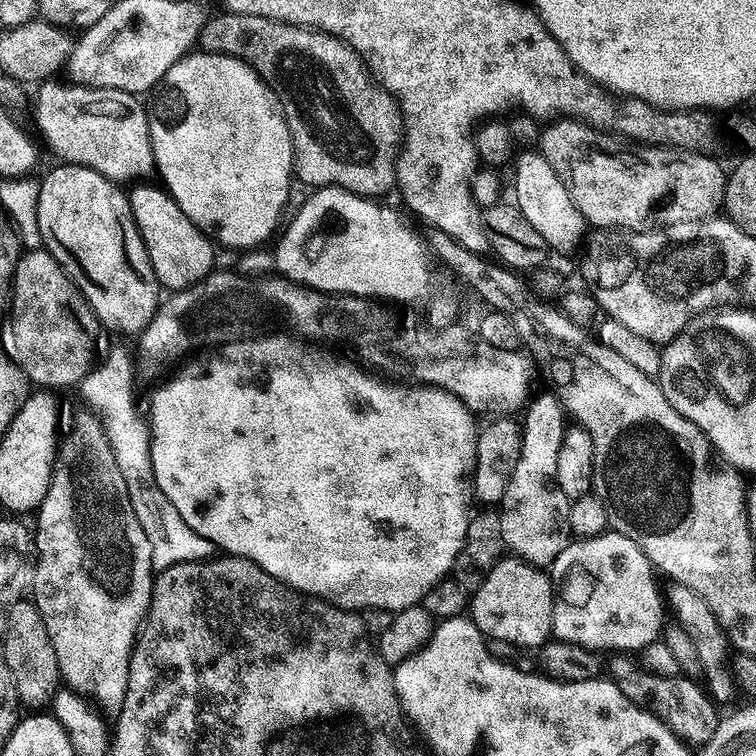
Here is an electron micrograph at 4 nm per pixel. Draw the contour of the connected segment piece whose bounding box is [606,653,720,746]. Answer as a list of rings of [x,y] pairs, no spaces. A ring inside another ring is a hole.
[[[613,653],[606,668],[622,694],[630,698],[640,708],[649,708],[653,715],[659,716],[680,740],[690,746],[702,746],[713,737],[720,721],[717,705],[705,689],[683,675],[665,678],[649,671],[639,661],[627,653]],[[611,658],[611,660],[610,660]]]

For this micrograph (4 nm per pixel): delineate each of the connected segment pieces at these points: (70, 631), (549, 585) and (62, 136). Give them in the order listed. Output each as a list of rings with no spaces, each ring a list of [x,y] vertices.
[[[85,411],[69,422],[65,432],[63,429],[58,440],[56,460],[52,463],[46,498],[34,512],[36,565],[32,568],[30,599],[50,634],[61,681],[77,693],[93,692],[97,700],[95,703],[101,709],[119,710],[128,685],[132,647],[136,644],[152,601],[154,569],[149,539],[134,516],[134,510],[128,512],[130,494],[108,441],[104,422],[96,412]]]
[[[505,555],[486,574],[486,582],[470,596],[470,618],[489,641],[501,640],[516,648],[539,650],[552,636],[554,585],[545,569],[527,564],[520,557]]]
[[[52,78],[47,82],[41,83],[35,89],[36,92],[36,128],[44,135],[44,140],[48,143],[48,148],[57,157],[57,161],[66,164],[77,164],[78,166],[86,166],[90,170],[94,170],[98,174],[102,174],[108,180],[117,182],[125,182],[124,180],[132,180],[131,182],[139,181],[141,178],[148,178],[153,175],[156,167],[156,159],[154,158],[154,150],[152,149],[152,139],[150,138],[150,126],[148,125],[148,112],[139,104],[137,97],[130,92],[122,90],[114,90],[113,88],[87,88],[85,84],[74,84],[71,82],[63,82],[59,84],[59,79]]]

